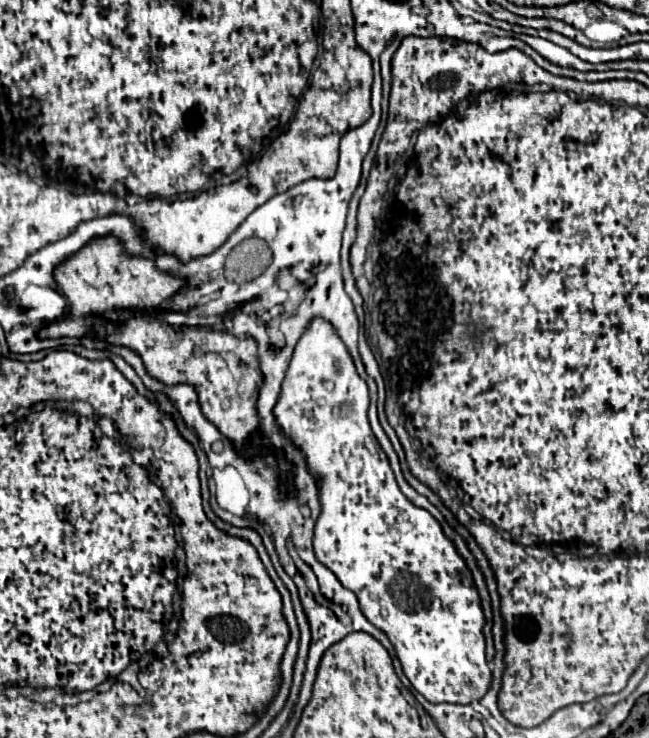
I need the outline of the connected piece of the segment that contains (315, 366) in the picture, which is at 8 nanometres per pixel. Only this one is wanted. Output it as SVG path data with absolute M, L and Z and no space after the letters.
M313 318L301 340L297 342L295 346L295 352L293 352L293 358L291 358L291 364L289 364L289 370L287 370L287 376L285 376L285 382L283 382L283 392L279 396L279 404L275 406L275 418L277 418L277 424L279 428L283 428L283 432L287 436L291 436L291 440L303 450L303 454L307 456L307 464L311 468L311 472L315 472L319 476L319 498L321 498L321 516L315 524L315 538L313 538L313 548L315 548L315 556L321 564L325 564L335 576L337 580L349 588L351 592L355 592L359 604L361 604L361 612L365 614L365 618L377 626L379 630L383 630L387 634L387 638L391 640L393 648L395 648L395 654L397 658L401 660L401 666L403 666L403 672L405 676L409 678L411 686L423 694L429 702L433 704L441 704L441 702L449 702L449 704L471 704L471 702L477 702L485 696L485 692L489 690L491 686L491 670L487 666L487 658L485 658L485 634L483 634L483 626L485 626L485 614L483 614L483 608L481 608L481 598L479 598L479 592L477 588L465 588L463 586L463 580L461 576L467 574L471 576L465 560L461 558L461 554L457 552L453 540L449 540L441 528L441 524L423 508L417 508L413 502L407 500L407 496L399 490L397 486L397 480L393 476L393 470L389 466L389 460L385 456L385 452L379 448L373 432L371 432L371 426L369 426L369 420L367 420L367 408L369 408L369 388L365 384L365 380L359 378L357 370L355 370L355 364L353 364L353 358L347 350L347 346L343 344L343 340L337 336L333 324L325 318Z

